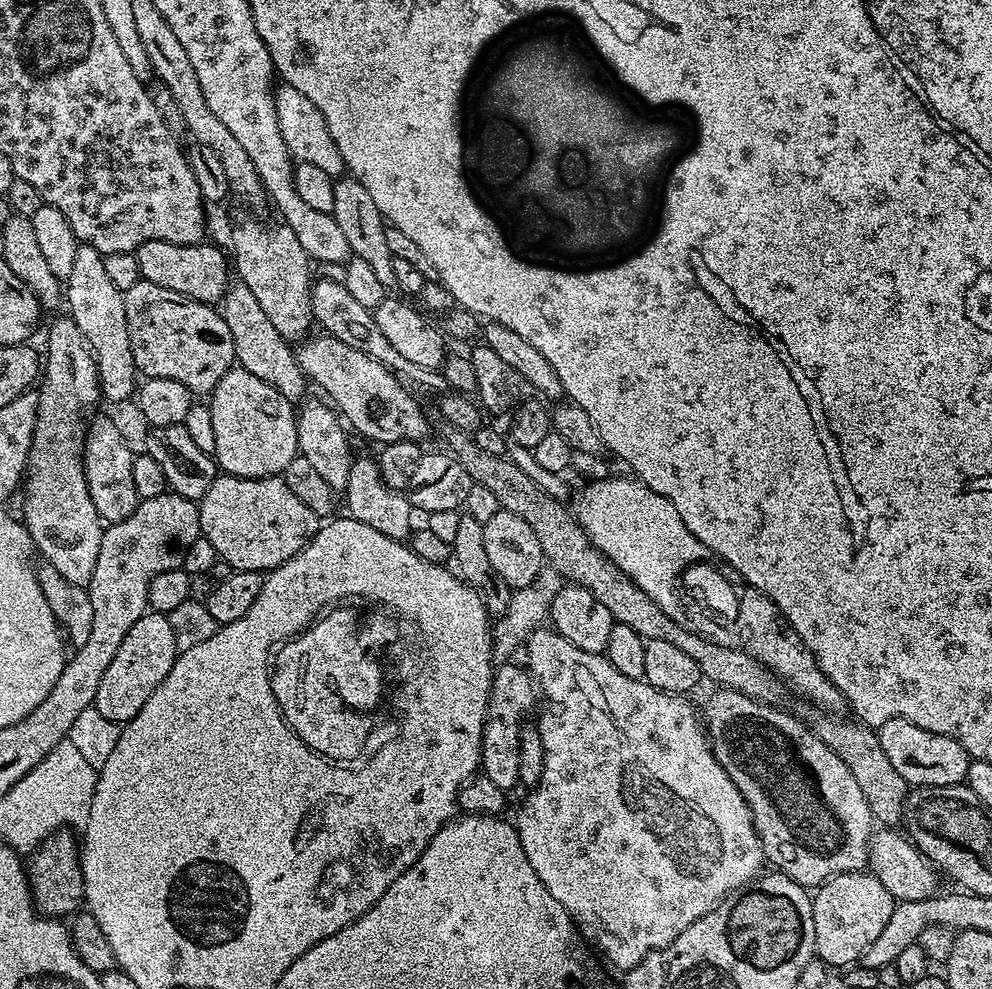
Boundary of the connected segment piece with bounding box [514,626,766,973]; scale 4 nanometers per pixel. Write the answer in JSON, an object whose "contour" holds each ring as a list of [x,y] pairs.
{"contour":[[[541,626],[533,630],[526,640],[526,652],[527,648],[526,667],[538,685],[539,695],[548,699],[552,712],[544,712],[538,717],[544,751],[544,776],[527,793],[529,796],[524,809],[514,817],[516,832],[520,835],[522,850],[526,850],[526,858],[530,858],[530,866],[534,866],[534,874],[538,874],[542,886],[546,886],[546,890],[550,890],[550,894],[554,894],[554,898],[562,902],[585,941],[605,961],[608,959],[614,967],[620,968],[621,973],[629,972],[650,953],[670,946],[670,942],[674,942],[674,938],[678,938],[678,934],[682,934],[686,926],[698,922],[698,918],[702,918],[711,908],[731,897],[737,890],[743,889],[749,882],[755,881],[761,875],[760,867],[765,867],[766,864],[764,851],[754,830],[752,815],[738,786],[730,782],[730,774],[726,774],[718,758],[714,758],[701,717],[684,701],[687,699],[683,695],[658,690],[645,679],[626,678],[626,674],[614,670],[607,655],[578,650],[574,642],[566,642],[566,638],[562,638],[562,634],[558,634],[551,626]]]}

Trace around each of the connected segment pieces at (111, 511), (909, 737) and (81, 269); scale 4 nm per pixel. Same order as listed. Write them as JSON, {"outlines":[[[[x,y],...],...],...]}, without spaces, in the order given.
{"outlines":[[[[95,416],[91,417],[84,434],[84,477],[86,478],[86,486],[90,490],[90,502],[94,502],[101,521],[114,525],[120,520],[125,520],[135,510],[138,503],[138,497],[134,490],[134,474],[132,473],[134,470],[134,462],[132,461],[134,449],[128,445],[123,430],[110,417]]],[[[902,718],[886,722],[879,728],[878,735],[886,758],[890,758],[894,770],[902,774],[902,778],[909,786],[937,788],[963,784],[967,781],[970,757],[968,751],[954,738],[922,730],[922,726],[914,726],[914,722]]],[[[92,244],[77,245],[73,269],[64,286],[64,296],[66,308],[67,304],[69,308],[68,314],[90,342],[90,348],[95,354],[101,395],[114,402],[126,399],[131,393],[133,395],[138,384],[138,373],[133,361],[133,351],[130,350],[124,294],[111,285],[104,257]]]]}

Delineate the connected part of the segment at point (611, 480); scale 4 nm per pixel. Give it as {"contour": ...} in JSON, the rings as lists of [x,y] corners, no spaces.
{"contour":[[[616,474],[609,475],[607,480],[594,480],[587,485],[588,489],[577,498],[574,503],[574,515],[583,526],[584,531],[592,537],[592,544],[599,548],[618,566],[618,570],[626,573],[636,585],[654,602],[660,604],[664,612],[672,612],[675,609],[676,600],[672,597],[672,591],[684,575],[684,569],[690,562],[701,559],[701,549],[696,546],[688,548],[693,543],[690,530],[686,530],[686,522],[682,522],[682,514],[674,506],[672,500],[662,498],[662,494],[651,492],[647,486],[635,478],[623,480]]]}

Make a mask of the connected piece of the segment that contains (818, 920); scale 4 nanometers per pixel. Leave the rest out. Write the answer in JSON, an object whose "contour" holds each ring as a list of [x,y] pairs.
{"contour":[[[867,871],[843,872],[831,876],[826,883],[815,889],[812,896],[816,956],[829,966],[855,965],[863,957],[870,942],[882,934],[886,922],[890,922],[893,907],[894,899],[886,887]]]}

